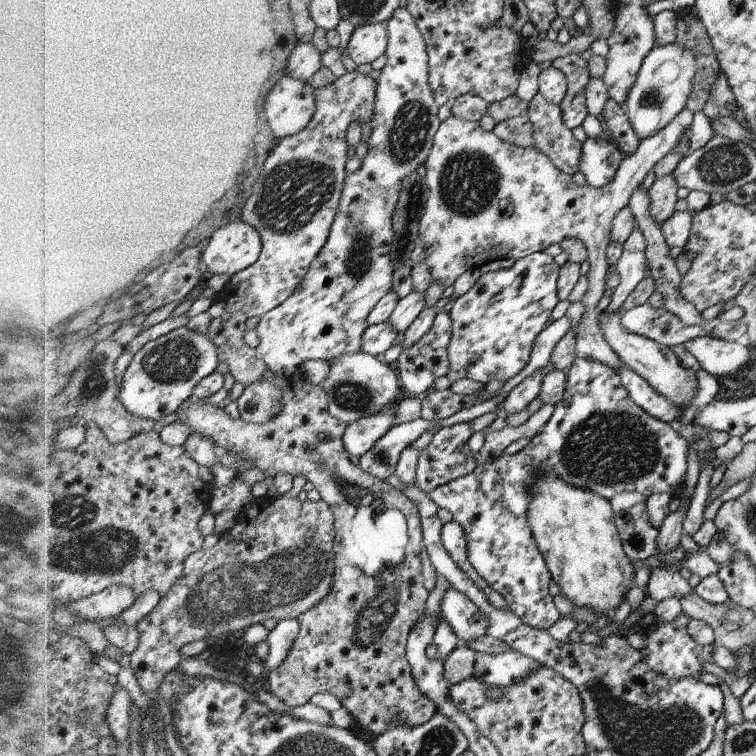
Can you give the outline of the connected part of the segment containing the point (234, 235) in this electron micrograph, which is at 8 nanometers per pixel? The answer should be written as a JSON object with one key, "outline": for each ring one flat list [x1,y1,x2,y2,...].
{"outline":[[241,218,215,231,208,246,200,251,209,272,233,277,260,260,263,235,252,223]]}

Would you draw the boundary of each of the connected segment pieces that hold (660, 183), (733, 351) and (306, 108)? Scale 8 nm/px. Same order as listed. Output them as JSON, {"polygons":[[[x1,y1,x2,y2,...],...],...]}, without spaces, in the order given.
{"polygons":[[[666,175,662,178,656,178,649,190,651,199,651,217,660,225,670,216,674,215,675,205,678,200,677,192,679,185,676,184,674,176]],[[715,337,689,339,684,348,696,358,705,372,714,377,732,375,749,360,749,347]],[[286,74,263,101,263,119,278,138,307,128,315,116,315,89,309,82]]]}

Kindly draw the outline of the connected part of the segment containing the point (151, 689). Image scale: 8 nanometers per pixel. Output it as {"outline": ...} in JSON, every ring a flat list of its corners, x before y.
{"outline":[[294,482,287,495,282,495,280,498,273,498,274,500,264,500,264,502,262,502,264,506,262,506,262,509,258,513,254,515,250,513,242,514,239,520,241,524,246,525,246,530,244,530,238,538,234,538,234,540,226,540,226,538,222,538,222,542,211,549,202,549,201,551,192,554,192,556,187,560,187,569,184,570,184,576,180,579,180,582,177,582,175,588,172,589,172,592,168,594,166,598,162,599,160,606,158,606,158,608,156,608,156,610,154,610,154,612,144,620,144,622,141,622,137,626,141,632,142,644,140,645,140,648,131,655,130,666,133,668,143,692,154,701,161,702,160,688,162,688,166,676,168,676,172,670,178,669,178,666,182,664,183,656,181,653,186,645,191,645,196,641,207,639,213,641,217,637,228,632,238,632,238,630,246,631,250,626,260,624,269,618,278,618,279,621,297,619,302,616,303,613,306,613,307,610,318,605,319,602,331,592,332,574,334,574,333,542,334,534,336,534,336,530,334,530,335,518,332,514,331,507,328,506,327,502,324,502,324,499,318,501,311,501,309,499,300,501,296,495,298,484,298,482]]}

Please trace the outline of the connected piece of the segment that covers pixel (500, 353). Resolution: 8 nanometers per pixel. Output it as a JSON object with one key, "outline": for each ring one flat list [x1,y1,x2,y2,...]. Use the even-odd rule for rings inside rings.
{"outline":[[545,251,518,259,510,268,482,273,474,286,454,301,449,312,452,330,447,346,449,368,446,375,450,382,470,379,486,385,491,380,506,382,513,379,528,364,536,336,552,321,550,314,558,304,559,278,554,258]]}

